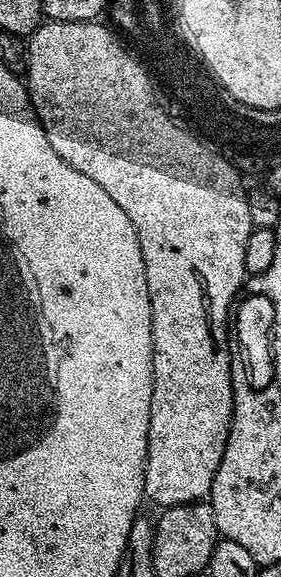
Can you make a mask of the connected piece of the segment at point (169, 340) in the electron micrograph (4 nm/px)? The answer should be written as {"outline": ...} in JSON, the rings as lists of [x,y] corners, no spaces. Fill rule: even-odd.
{"outline":[[[44,21],[39,24],[39,27],[32,35],[26,40],[27,43],[27,75],[25,74],[25,86],[27,89],[27,95],[31,98],[31,107],[35,110],[35,118],[38,119],[40,125],[45,129],[45,137],[49,137],[49,145],[53,145],[53,149],[57,149],[57,157],[61,157],[61,161],[65,161],[65,165],[73,165],[73,169],[77,169],[77,173],[85,173],[85,177],[89,177],[93,181],[97,181],[97,185],[101,185],[101,189],[105,189],[105,193],[109,193],[109,197],[113,197],[113,201],[117,201],[117,205],[121,205],[121,209],[125,209],[125,214],[128,215],[129,221],[133,221],[133,229],[137,229],[137,241],[141,241],[141,257],[145,257],[145,277],[147,278],[147,284],[149,285],[149,293],[151,294],[151,340],[153,341],[153,397],[151,398],[151,416],[149,417],[149,433],[147,434],[147,464],[145,465],[145,489],[143,490],[144,496],[148,500],[151,499],[155,503],[160,503],[160,508],[166,509],[168,507],[176,507],[178,503],[198,503],[200,501],[206,500],[211,494],[211,486],[215,480],[215,474],[217,473],[217,465],[221,465],[221,457],[225,453],[225,445],[227,444],[227,438],[229,437],[229,429],[231,428],[231,418],[233,417],[233,405],[235,404],[235,387],[233,382],[231,383],[231,363],[227,360],[227,355],[223,351],[218,351],[215,348],[215,339],[211,336],[211,323],[207,320],[207,303],[203,298],[205,298],[205,285],[203,285],[203,279],[201,279],[201,273],[199,271],[193,271],[193,263],[199,267],[201,261],[209,261],[209,259],[203,259],[199,255],[211,255],[211,293],[221,293],[221,291],[239,291],[244,290],[245,284],[248,282],[249,276],[247,270],[245,269],[245,245],[249,241],[249,237],[245,235],[235,235],[235,233],[227,233],[227,231],[207,231],[207,193],[239,193],[239,185],[236,182],[235,174],[232,174],[231,168],[227,166],[218,158],[214,158],[207,151],[203,150],[203,147],[198,147],[194,142],[187,137],[187,135],[180,134],[175,127],[168,123],[167,119],[160,115],[160,111],[156,111],[155,106],[153,106],[151,90],[148,90],[147,79],[144,79],[142,71],[139,71],[139,67],[135,66],[135,63],[131,63],[130,59],[127,59],[127,55],[120,51],[120,48],[116,46],[115,39],[108,35],[107,31],[100,30],[100,27],[86,26],[84,23],[57,23],[54,21]]]}

